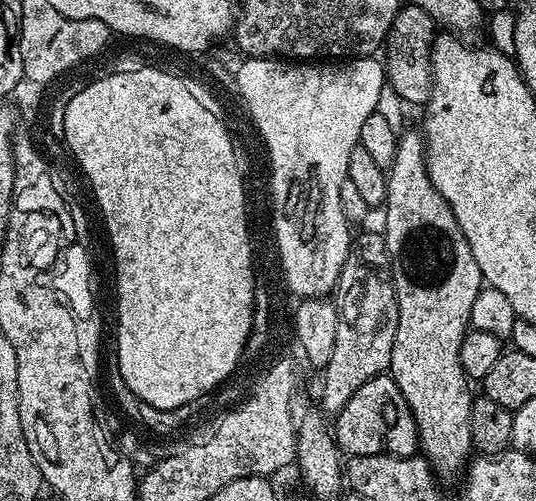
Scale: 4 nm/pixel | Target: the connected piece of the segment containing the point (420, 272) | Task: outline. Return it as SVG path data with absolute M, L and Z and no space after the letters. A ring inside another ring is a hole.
M406 130L398 137L396 158L392 162L390 169L388 169L386 177L386 203L384 207L387 210L387 230L384 233L386 249L390 255L390 273L394 279L394 293L398 299L396 342L392 342L392 358L390 359L388 372L389 375L393 376L400 394L404 394L404 398L414 415L416 430L418 431L418 447L421 455L429 460L430 467L434 469L439 477L454 476L458 471L459 475L467 467L468 461L472 456L470 411L475 401L475 397L473 395L470 396L471 381L468 379L466 371L462 369L462 363L460 362L460 346L464 342L468 331L470 315L472 314L472 302L476 302L476 294L483 288L484 281L480 274L480 266L476 266L476 257L472 254L472 246L468 246L468 238L464 238L464 230L460 230L460 222L456 222L456 214L452 214L448 202L444 202L440 190L436 190L436 186L432 184L432 178L426 169L426 145L422 139L421 131L414 130L414 132L411 132L411 130Z

